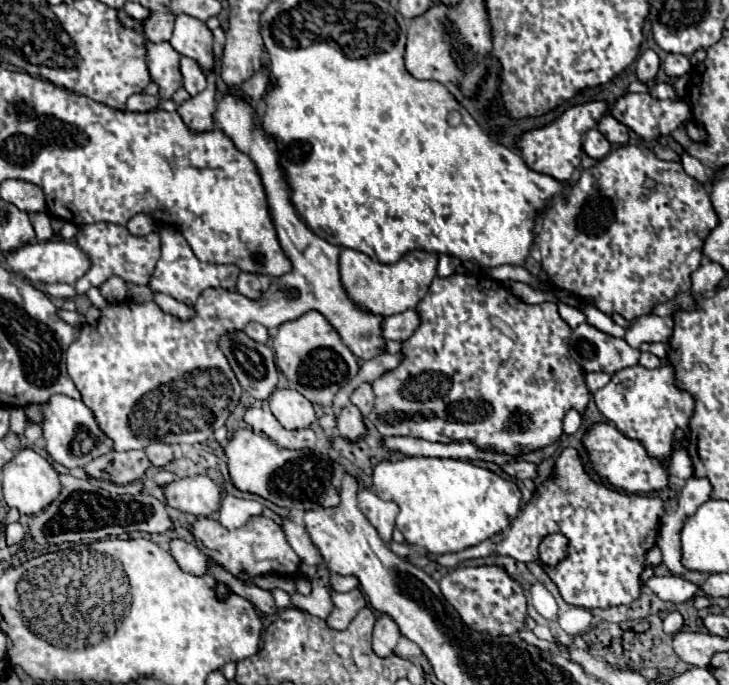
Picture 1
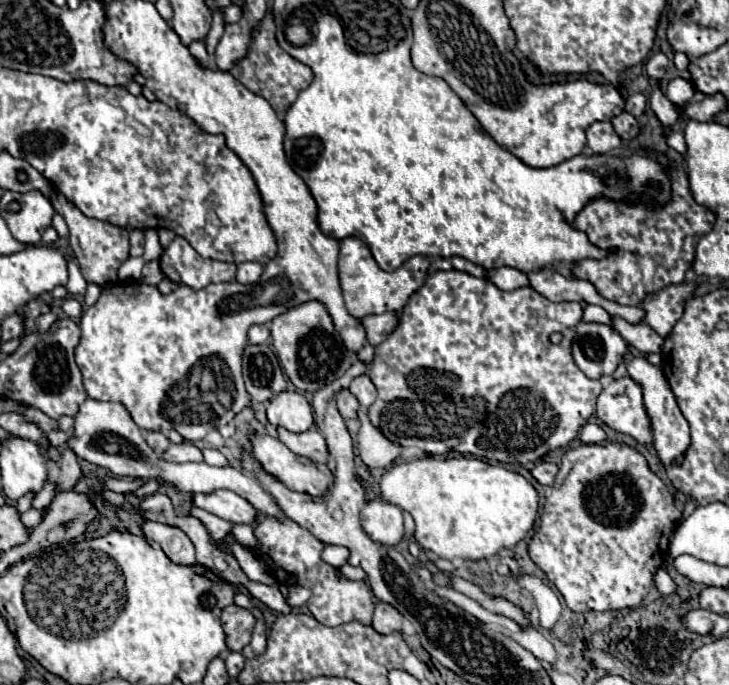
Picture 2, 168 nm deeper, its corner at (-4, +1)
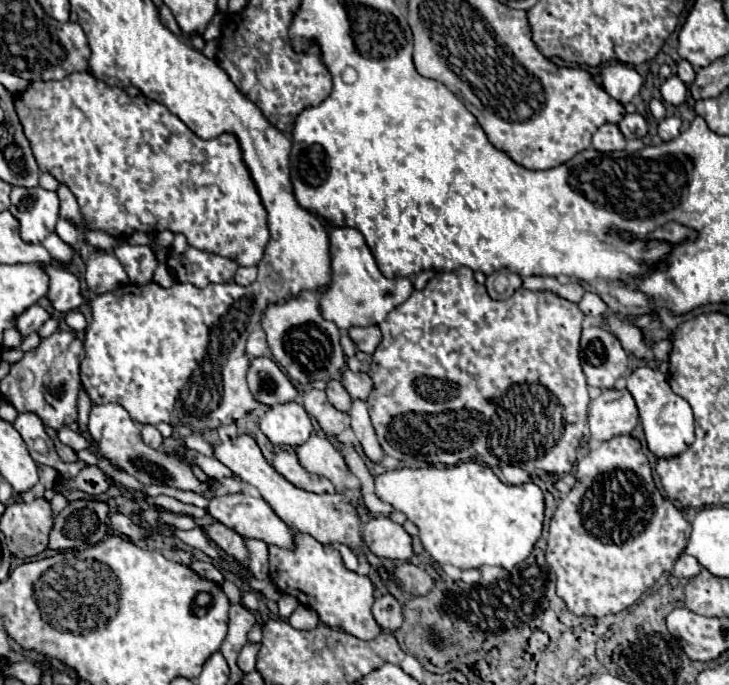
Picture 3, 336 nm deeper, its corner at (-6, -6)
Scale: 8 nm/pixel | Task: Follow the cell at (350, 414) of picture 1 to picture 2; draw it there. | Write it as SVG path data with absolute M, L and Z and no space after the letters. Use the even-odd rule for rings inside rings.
M342 388L342 390L336 394L336 402L338 402L338 410L340 410L342 418L346 418L346 420L348 420L348 418L356 418L356 412L358 412L360 404L358 404L356 396L354 396L350 390Z

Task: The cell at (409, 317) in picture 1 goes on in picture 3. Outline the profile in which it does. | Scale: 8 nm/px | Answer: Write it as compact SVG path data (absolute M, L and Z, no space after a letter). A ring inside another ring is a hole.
M368 325L368 327L350 327L348 329L350 339L356 343L356 347L368 355L374 353L378 343L382 341L382 333L378 325Z

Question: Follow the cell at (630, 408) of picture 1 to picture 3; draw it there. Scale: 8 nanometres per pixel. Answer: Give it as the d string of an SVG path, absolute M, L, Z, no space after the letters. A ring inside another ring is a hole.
M604 391L590 403L590 435L596 441L608 441L618 435L630 435L638 425L638 409L632 395L624 391Z

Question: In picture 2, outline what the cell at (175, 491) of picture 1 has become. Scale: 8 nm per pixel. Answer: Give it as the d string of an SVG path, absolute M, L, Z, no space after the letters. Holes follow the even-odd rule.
M228 490L194 496L194 506L222 520L228 520L232 524L248 524L248 526L254 526L260 514L246 498L238 496L236 492L228 492Z

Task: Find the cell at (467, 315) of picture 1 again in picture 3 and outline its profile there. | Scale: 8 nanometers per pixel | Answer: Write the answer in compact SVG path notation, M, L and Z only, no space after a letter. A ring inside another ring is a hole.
M460 267L448 273L436 273L422 291L414 291L408 301L404 301L394 311L390 311L388 317L380 323L382 341L372 355L372 367L368 371L370 379L374 381L374 389L370 397L366 399L366 405L368 405L370 419L384 453L396 459L404 459L404 455L408 455L408 457L414 457L416 461L424 461L430 465L436 465L436 463L456 465L460 461L476 461L486 467L516 465L530 475L534 475L536 469L542 469L558 477L570 473L576 461L576 449L582 443L586 427L588 427L588 405L590 405L588 385L586 385L586 377L582 373L580 357L578 357L582 319L584 319L584 313L580 311L576 303L560 299L548 291L528 291L520 287L512 297L504 301L496 301L496 299L490 299L484 285L476 283L474 271L468 267ZM452 329L460 329L456 333L468 333L468 337L454 339L454 335L444 335L444 333L450 333Z

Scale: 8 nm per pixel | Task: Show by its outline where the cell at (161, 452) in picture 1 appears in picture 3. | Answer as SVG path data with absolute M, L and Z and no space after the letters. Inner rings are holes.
M144 425L142 427L142 437L144 437L144 443L150 445L152 449L160 449L162 443L164 443L160 431L156 427L152 427L152 425Z

